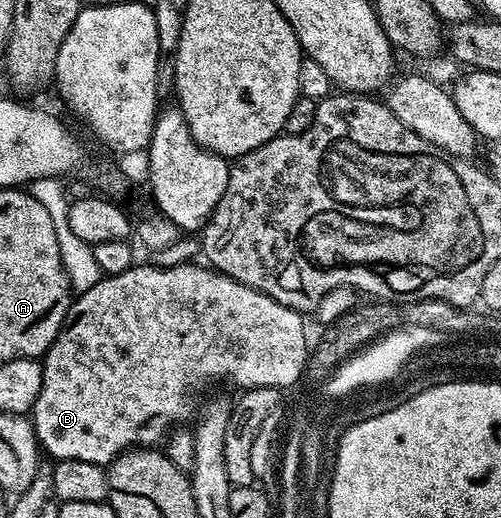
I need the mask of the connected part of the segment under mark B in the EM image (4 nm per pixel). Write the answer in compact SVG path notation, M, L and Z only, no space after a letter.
M136 263L121 275L104 276L96 285L89 287L89 291L78 294L72 300L71 310L67 313L66 321L63 322L63 330L55 336L55 342L47 348L42 358L41 395L37 395L35 408L29 414L35 427L35 440L39 442L46 456L48 453L49 456L55 457L56 462L84 461L106 467L129 449L158 446L176 426L187 423L195 413L195 396L198 395L199 388L209 384L210 381L228 381L229 384L236 385L236 390L239 391L282 390L283 385L291 385L299 376L304 376L309 360L307 329L303 326L304 314L298 309L290 309L277 303L269 295L253 287L237 283L224 273L216 273L206 264L195 264L199 263L184 263L162 269L158 263L151 263L151 265Z

